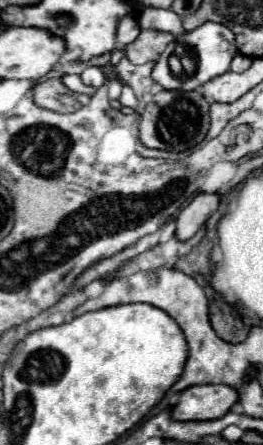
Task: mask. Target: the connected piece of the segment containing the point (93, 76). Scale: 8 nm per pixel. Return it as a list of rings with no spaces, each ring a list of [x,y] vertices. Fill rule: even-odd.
[[[89,66],[89,68],[81,74],[81,80],[83,80],[83,84],[87,84],[87,86],[99,88],[99,86],[103,86],[103,82],[105,82],[105,74],[103,74],[101,68]]]

